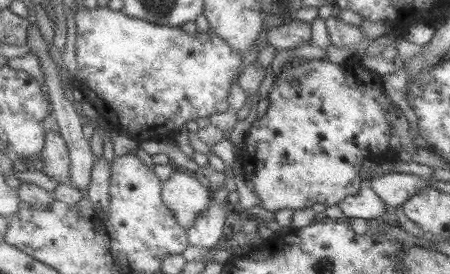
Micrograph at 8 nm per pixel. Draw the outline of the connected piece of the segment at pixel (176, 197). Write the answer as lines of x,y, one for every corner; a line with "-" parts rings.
175,170
170,177
163,182
161,193
164,205
173,212
178,224
184,228
190,228
194,219
199,215
199,212
212,204
212,191
213,189
206,189
196,177
188,175
185,170

